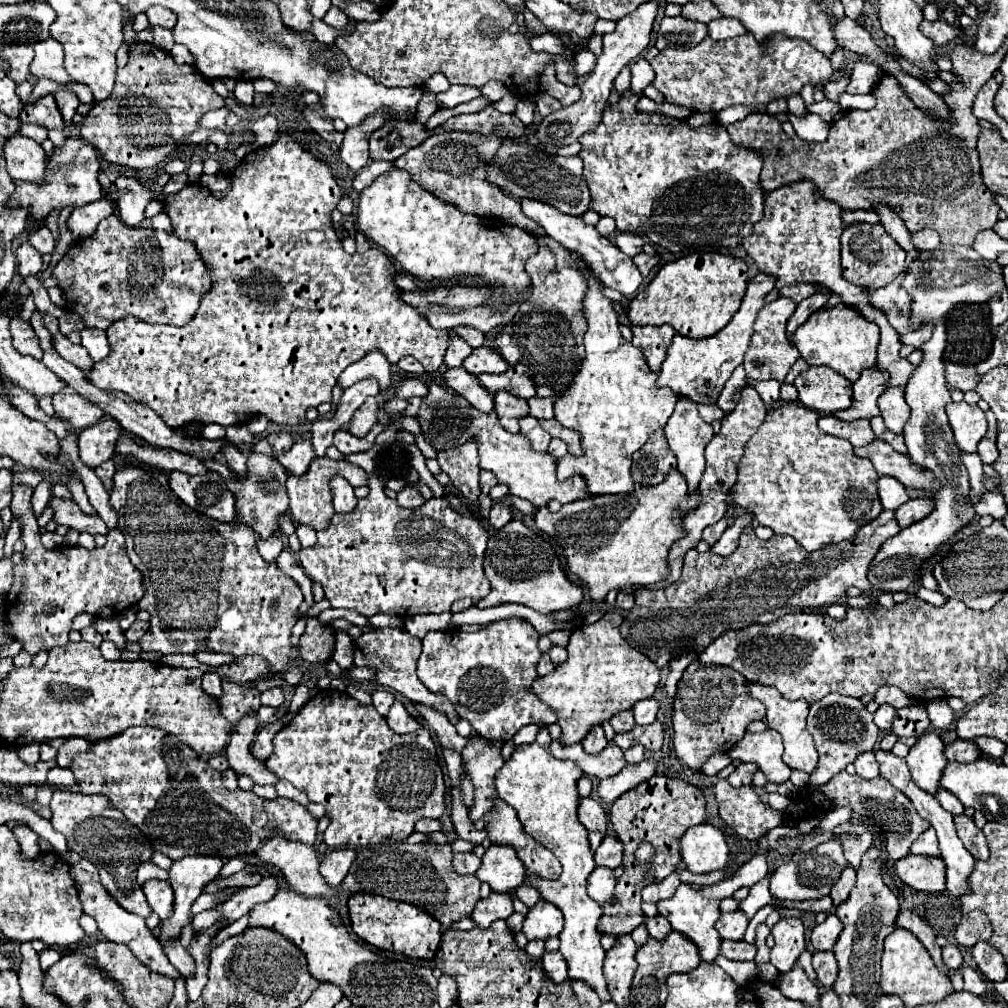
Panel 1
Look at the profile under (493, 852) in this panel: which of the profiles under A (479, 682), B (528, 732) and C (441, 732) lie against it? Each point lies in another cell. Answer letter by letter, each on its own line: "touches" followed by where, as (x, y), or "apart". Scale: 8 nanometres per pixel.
A: apart
B: apart
C: apart

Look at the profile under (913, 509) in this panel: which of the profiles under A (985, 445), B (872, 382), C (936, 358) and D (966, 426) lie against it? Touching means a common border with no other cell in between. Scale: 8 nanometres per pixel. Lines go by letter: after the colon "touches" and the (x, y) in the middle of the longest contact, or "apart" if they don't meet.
A: apart
B: apart
C: touches (925, 516)
D: apart

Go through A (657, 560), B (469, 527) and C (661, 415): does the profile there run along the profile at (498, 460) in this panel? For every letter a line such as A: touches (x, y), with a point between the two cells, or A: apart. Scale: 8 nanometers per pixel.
A: touches (573, 501)
B: apart
C: touches (569, 478)

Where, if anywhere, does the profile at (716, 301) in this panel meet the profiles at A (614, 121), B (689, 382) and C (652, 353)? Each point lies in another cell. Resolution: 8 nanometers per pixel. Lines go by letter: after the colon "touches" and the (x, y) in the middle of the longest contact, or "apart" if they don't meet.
A: touches (701, 252)
B: touches (722, 327)
C: touches (655, 326)

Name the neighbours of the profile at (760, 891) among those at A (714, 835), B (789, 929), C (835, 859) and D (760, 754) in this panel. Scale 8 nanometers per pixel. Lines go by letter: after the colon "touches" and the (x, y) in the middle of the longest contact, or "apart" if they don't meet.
A: apart
B: apart
C: touches (768, 887)
D: apart

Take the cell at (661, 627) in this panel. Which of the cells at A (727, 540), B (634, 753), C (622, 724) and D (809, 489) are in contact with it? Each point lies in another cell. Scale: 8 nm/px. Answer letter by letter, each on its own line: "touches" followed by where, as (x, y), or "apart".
A: touches (732, 551)
B: apart
C: apart
D: touches (830, 543)

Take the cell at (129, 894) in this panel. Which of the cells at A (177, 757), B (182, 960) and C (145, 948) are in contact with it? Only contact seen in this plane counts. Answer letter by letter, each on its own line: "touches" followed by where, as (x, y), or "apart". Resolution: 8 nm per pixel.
A: touches (123, 815)
B: apart
C: touches (119, 903)

